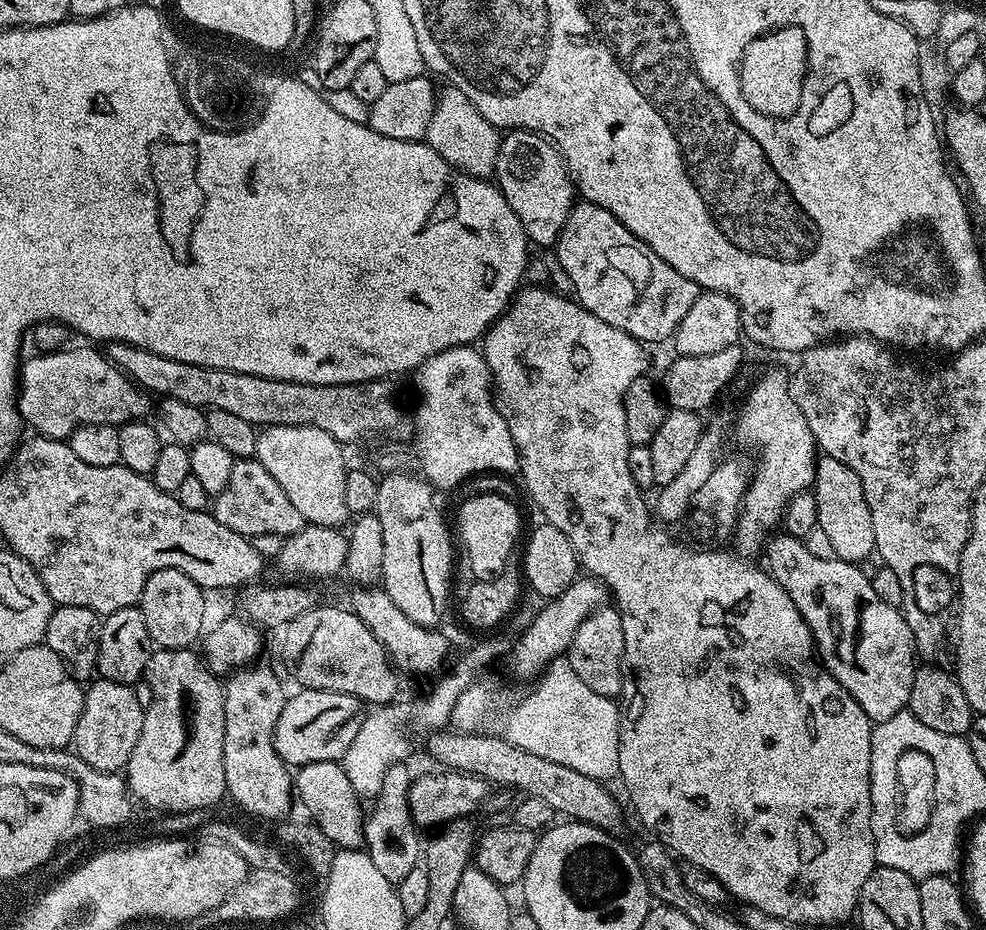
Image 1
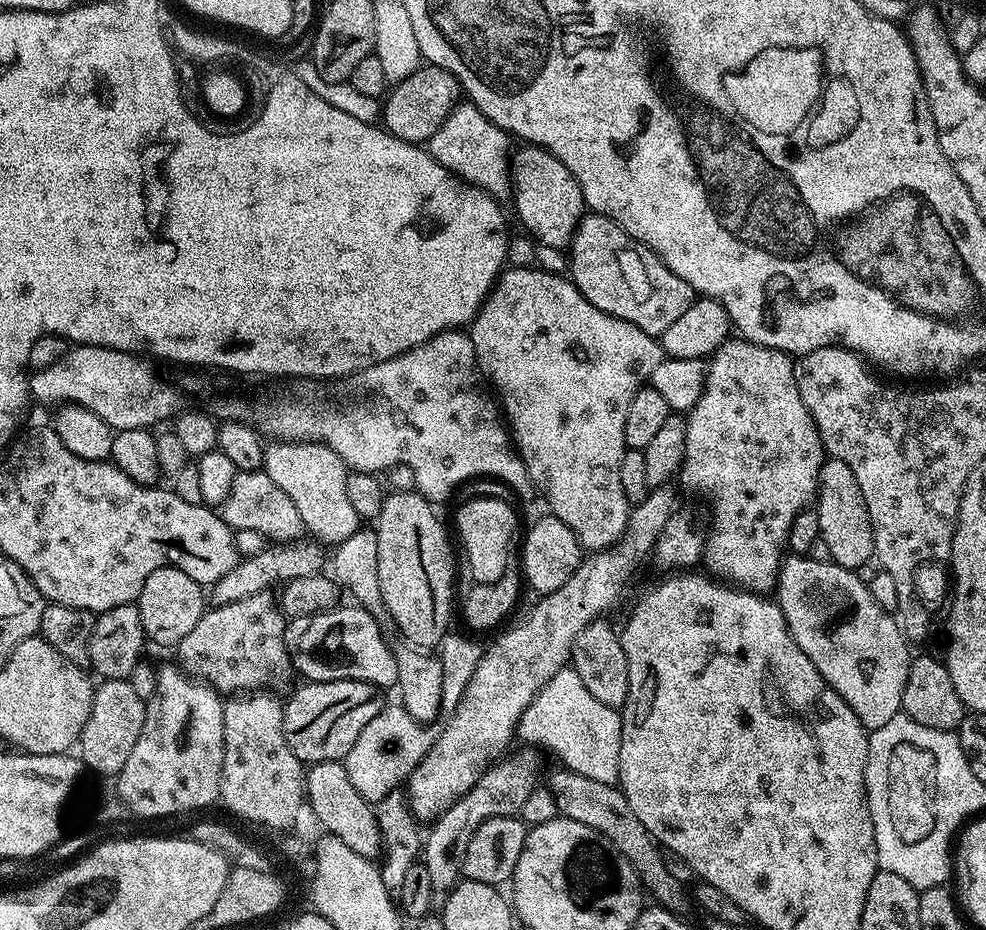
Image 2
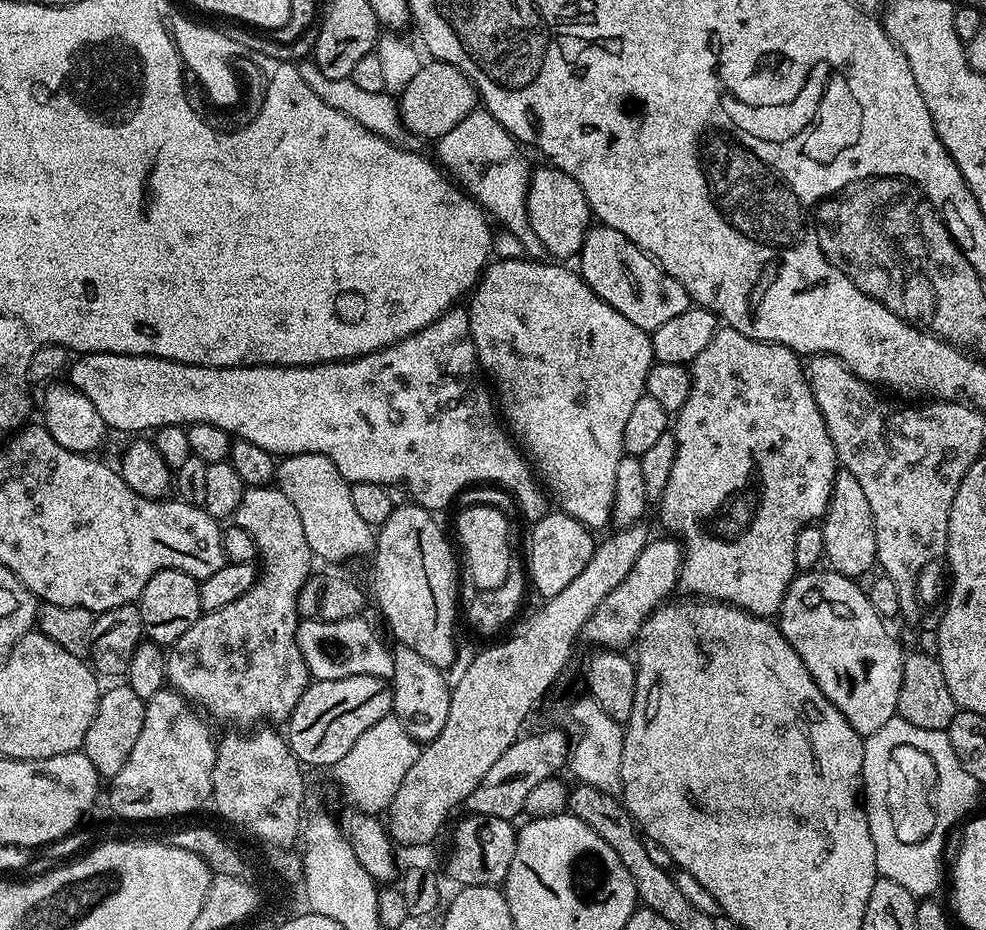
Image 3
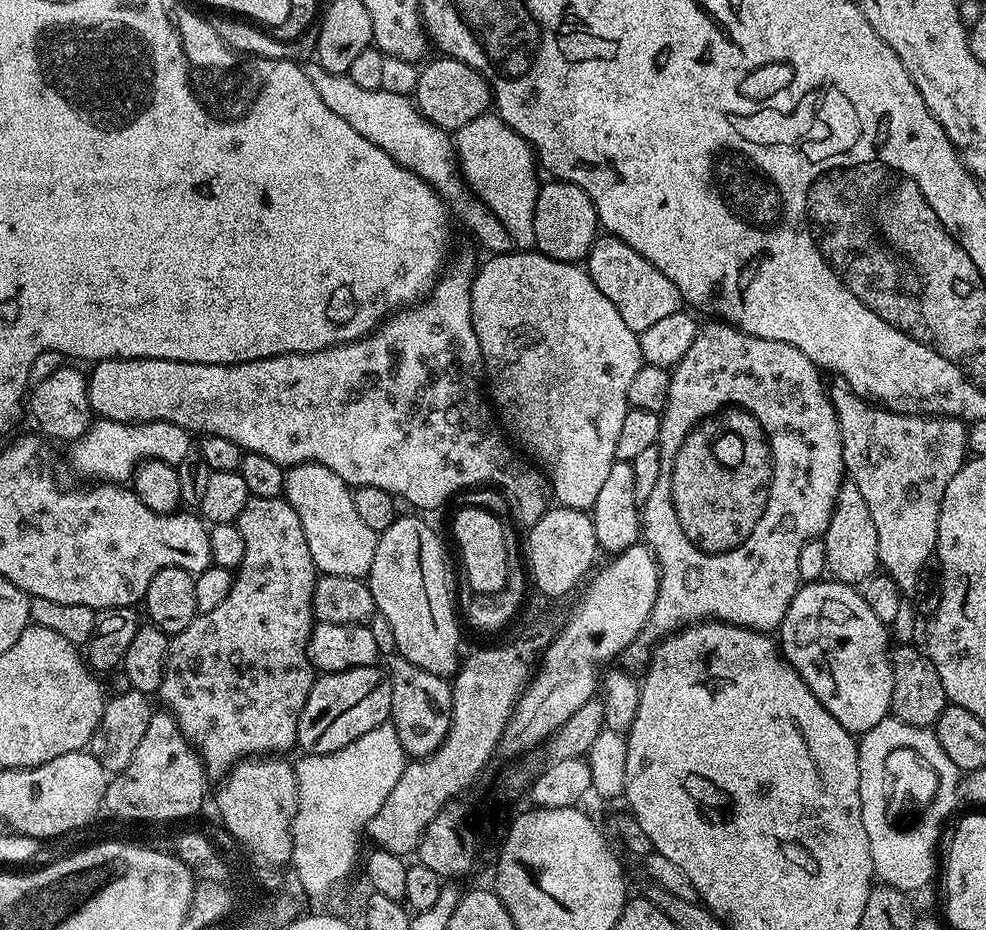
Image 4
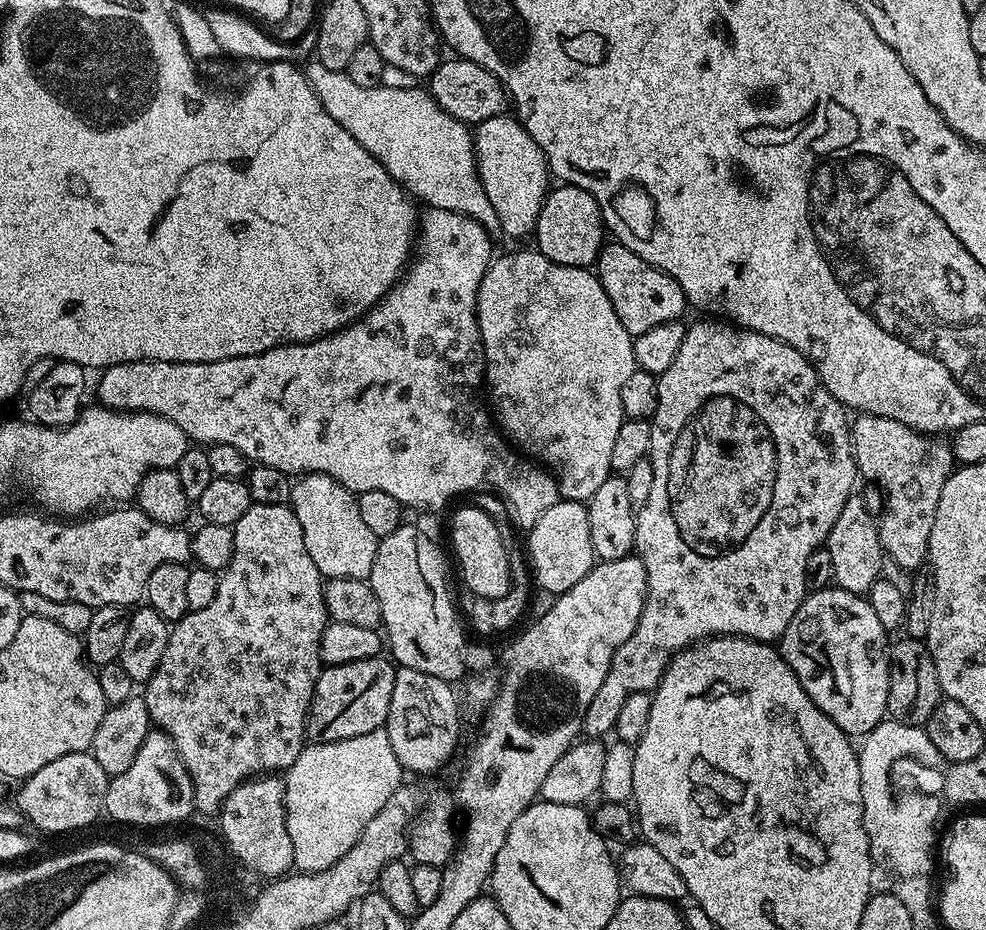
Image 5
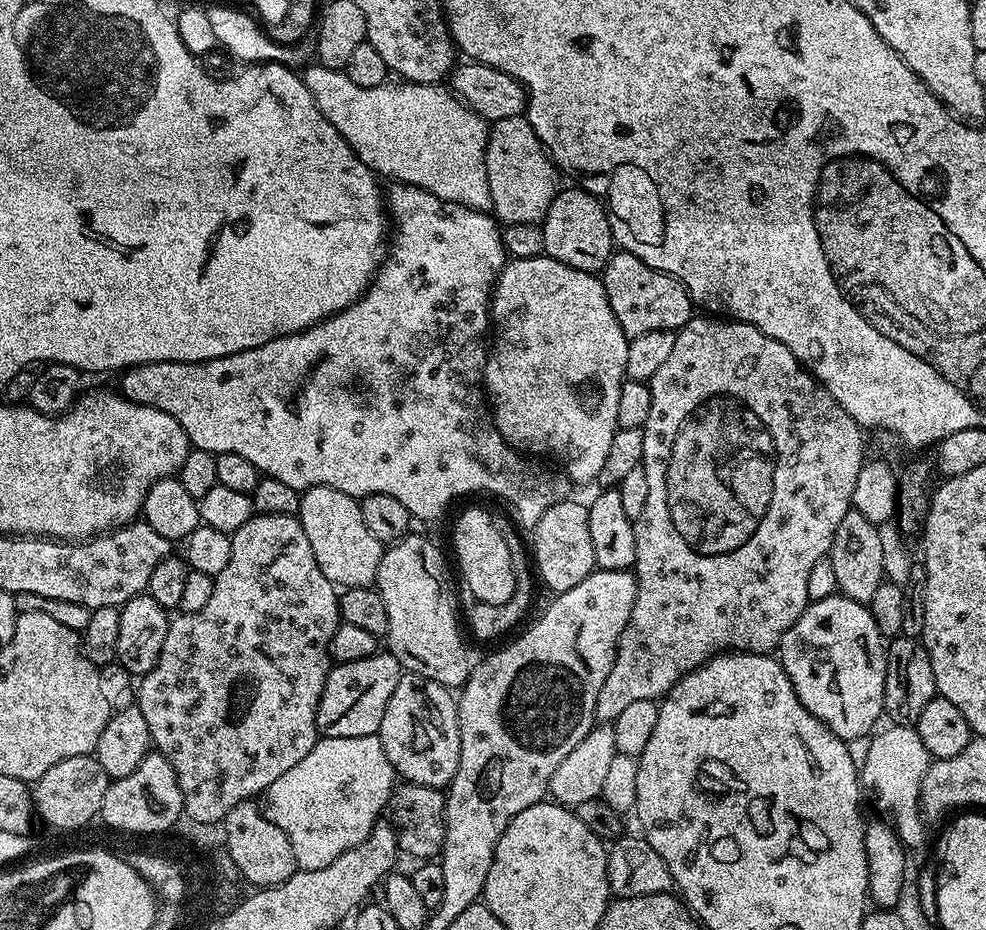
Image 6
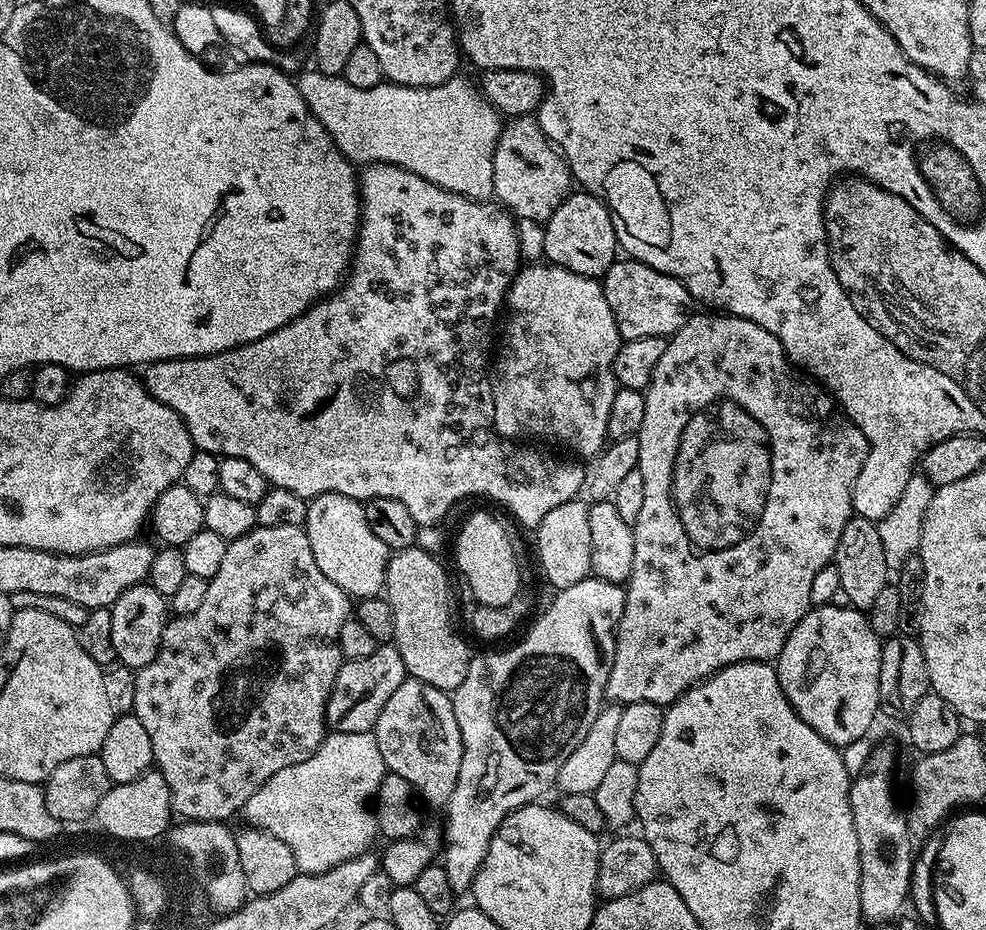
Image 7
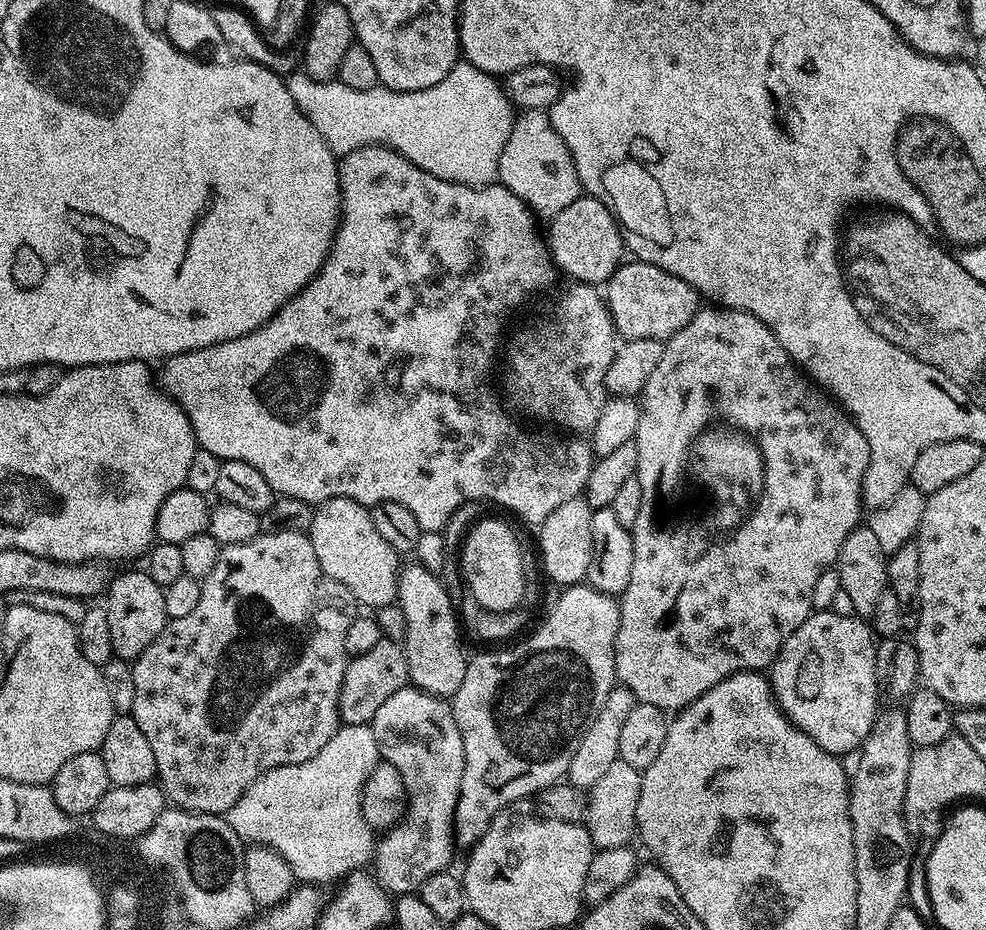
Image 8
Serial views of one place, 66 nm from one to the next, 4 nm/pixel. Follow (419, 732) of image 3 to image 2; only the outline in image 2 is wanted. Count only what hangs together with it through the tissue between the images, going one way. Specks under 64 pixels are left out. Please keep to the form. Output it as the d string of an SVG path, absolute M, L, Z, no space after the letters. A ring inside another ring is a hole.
M361 528L346 538L344 543L337 545L334 556L333 577L340 586L355 599L359 607L362 607L370 618L378 625L382 638L388 641L390 650L398 662L398 678L395 687L400 688L399 703L419 724L431 725L436 715L441 715L442 705L440 699L444 693L444 679L442 678L442 666L435 655L421 650L408 643L400 635L400 627L394 621L394 616L387 609L382 598L381 586L378 581L378 542L373 529Z

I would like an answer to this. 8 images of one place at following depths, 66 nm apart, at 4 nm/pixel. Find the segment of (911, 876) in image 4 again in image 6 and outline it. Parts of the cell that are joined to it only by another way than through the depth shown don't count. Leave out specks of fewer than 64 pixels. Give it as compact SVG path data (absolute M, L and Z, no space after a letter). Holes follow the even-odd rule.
M888 726L885 732L879 732L867 741L868 753L864 756L864 764L862 760L862 784L865 789L872 788L877 806L893 816L891 819L901 842L909 849L916 848L924 840L926 827L918 803L918 780L926 774L930 757L915 727Z

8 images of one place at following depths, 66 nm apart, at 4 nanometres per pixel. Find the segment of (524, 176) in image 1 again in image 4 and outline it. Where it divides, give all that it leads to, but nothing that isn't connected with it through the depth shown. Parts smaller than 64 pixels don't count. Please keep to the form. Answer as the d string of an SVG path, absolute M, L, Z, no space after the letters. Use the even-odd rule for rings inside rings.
M555 178L541 183L534 210L534 238L539 252L555 260L575 264L587 257L597 235L596 207L579 186L571 184L568 180Z

